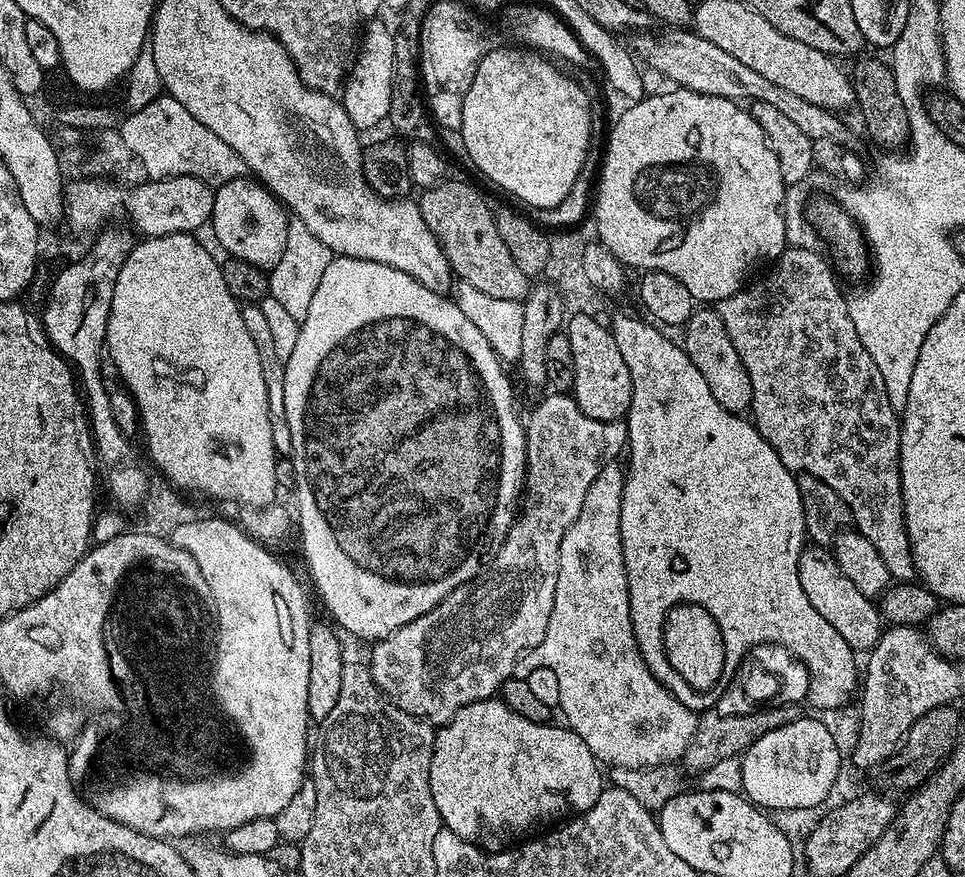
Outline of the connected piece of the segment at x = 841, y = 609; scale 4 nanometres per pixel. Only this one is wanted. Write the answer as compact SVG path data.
M824 546L805 547L798 562L798 582L802 582L802 590L806 590L806 598L810 598L810 606L842 634L846 646L850 646L857 654L867 654L878 642L882 631L882 617L879 607L838 566L835 555Z

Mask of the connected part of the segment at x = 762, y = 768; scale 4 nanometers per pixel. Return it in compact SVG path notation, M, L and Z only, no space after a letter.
M801 718L770 734L762 734L739 757L742 792L761 810L817 806L837 787L840 748L832 732L820 720Z

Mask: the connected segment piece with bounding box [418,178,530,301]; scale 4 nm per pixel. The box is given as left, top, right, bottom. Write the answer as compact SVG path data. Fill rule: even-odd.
M451 178L425 189L420 196L418 203L422 218L438 238L453 273L463 283L475 286L493 298L523 301L530 287L530 278L519 269L509 246L502 241L495 213L483 196L472 185Z

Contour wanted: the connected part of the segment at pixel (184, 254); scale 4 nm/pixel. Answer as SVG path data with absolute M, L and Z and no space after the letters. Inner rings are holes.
M179 232L178 234L166 234L165 236L149 236L141 239L139 242L133 243L130 254L126 258L126 262L122 266L122 270L118 274L118 282L114 286L114 298L110 306L110 318L108 319L108 338L106 341L106 356L112 359L112 364L116 367L118 375L124 379L123 387L131 393L133 399L139 408L139 423L142 425L142 436L148 439L148 452L152 455L152 460L157 464L155 466L161 473L164 474L170 484L177 489L185 490L184 488L193 488L196 492L205 492L208 496L217 496L220 500L237 500L240 506L250 506L261 508L266 504L271 504L277 499L276 496L276 463L278 457L274 450L274 438L270 438L270 406L268 405L268 395L266 394L266 378L262 378L262 362L258 358L258 346L254 346L253 340L250 338L250 333L246 330L245 324L242 322L242 314L240 313L241 305L232 297L230 290L226 290L226 278L224 277L224 269L221 261L215 260L202 245L196 241L195 235L187 232Z

